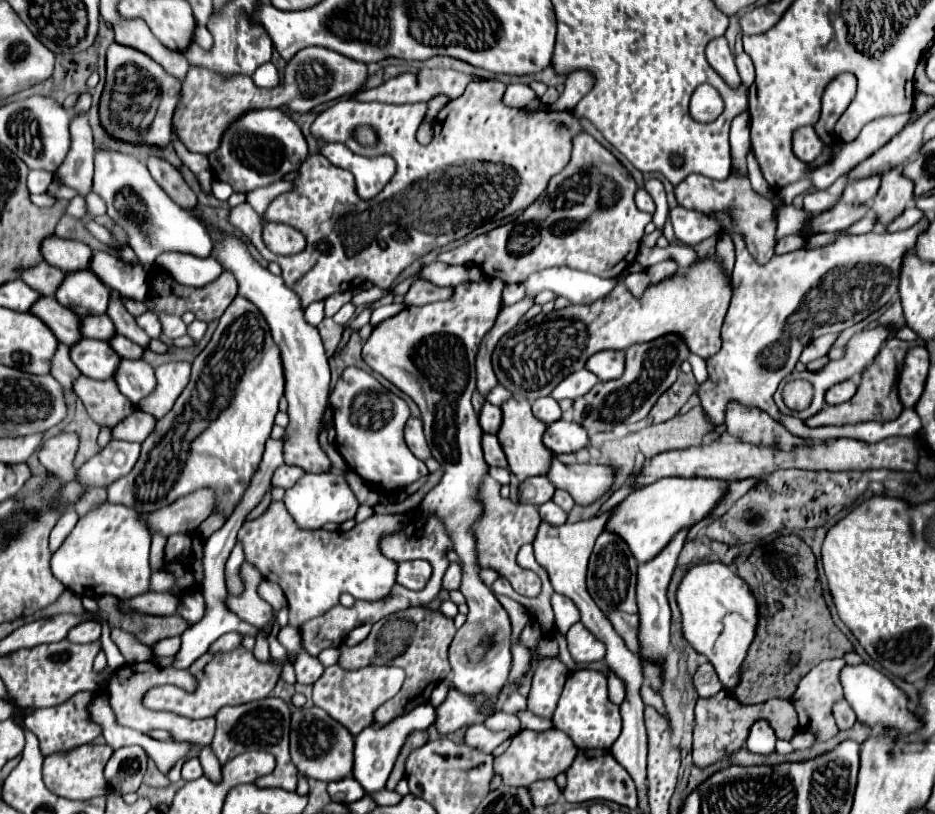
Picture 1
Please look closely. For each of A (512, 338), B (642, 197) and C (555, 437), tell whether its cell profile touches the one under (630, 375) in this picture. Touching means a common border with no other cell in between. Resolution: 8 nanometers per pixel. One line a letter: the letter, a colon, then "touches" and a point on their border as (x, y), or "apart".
A: touches (661, 336)
B: apart
C: touches (581, 426)

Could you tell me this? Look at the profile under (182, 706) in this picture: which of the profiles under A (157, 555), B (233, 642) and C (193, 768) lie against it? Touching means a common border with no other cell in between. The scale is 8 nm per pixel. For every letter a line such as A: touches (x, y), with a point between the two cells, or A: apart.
A: apart
B: touches (224, 652)
C: apart

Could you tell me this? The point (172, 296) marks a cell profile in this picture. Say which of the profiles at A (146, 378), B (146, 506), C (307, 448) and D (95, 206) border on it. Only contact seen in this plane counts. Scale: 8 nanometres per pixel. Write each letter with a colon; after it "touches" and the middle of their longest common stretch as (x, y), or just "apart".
A: apart
B: touches (226, 307)
C: touches (234, 278)
D: apart

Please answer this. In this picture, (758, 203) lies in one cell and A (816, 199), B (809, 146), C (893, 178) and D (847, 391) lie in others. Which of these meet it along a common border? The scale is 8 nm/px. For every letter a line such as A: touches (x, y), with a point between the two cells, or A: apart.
A: apart
B: apart
C: apart
D: apart

